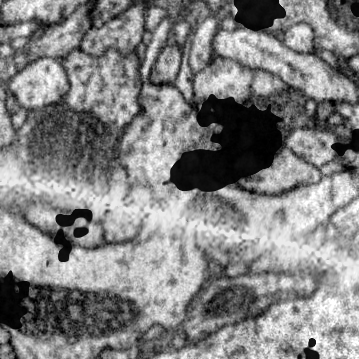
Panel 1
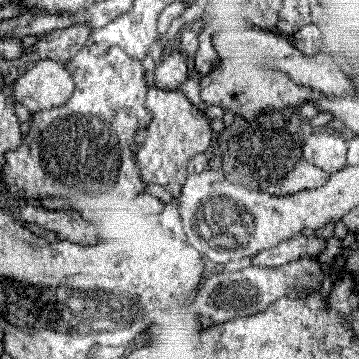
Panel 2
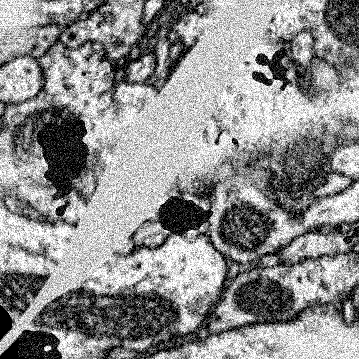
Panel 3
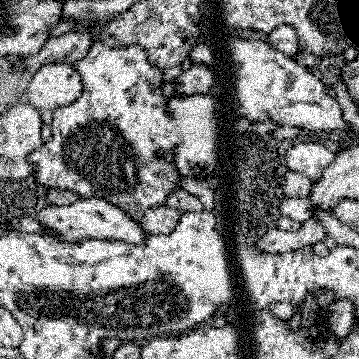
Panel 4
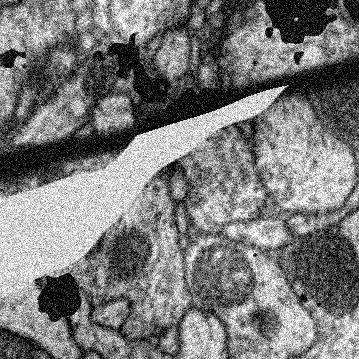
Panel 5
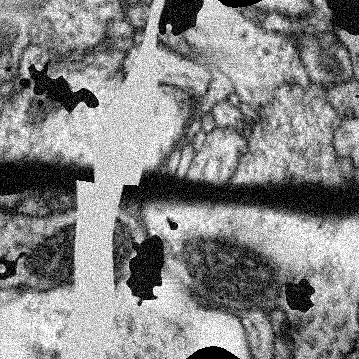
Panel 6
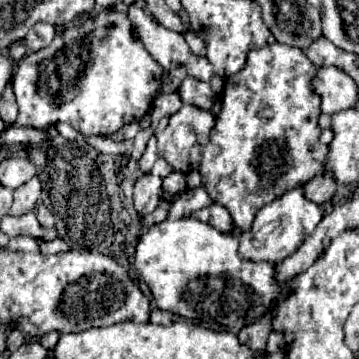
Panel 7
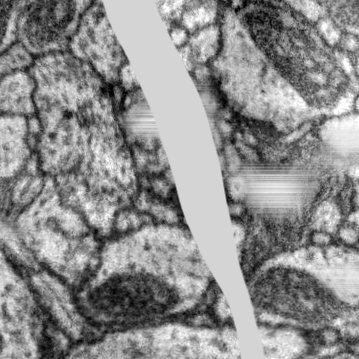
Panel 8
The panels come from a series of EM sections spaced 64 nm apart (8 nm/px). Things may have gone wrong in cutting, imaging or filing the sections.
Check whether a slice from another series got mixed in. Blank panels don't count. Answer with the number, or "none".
5

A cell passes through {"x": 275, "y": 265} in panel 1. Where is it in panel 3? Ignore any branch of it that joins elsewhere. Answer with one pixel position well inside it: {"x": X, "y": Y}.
{"x": 311, "y": 244}

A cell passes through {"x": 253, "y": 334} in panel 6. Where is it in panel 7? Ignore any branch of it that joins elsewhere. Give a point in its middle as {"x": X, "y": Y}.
{"x": 255, "y": 335}

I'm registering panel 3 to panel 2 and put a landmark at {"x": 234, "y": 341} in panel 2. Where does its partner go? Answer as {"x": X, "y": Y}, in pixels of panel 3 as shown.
{"x": 254, "y": 345}

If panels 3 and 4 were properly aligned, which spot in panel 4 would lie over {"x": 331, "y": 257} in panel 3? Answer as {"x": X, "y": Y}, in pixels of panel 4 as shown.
{"x": 286, "y": 256}

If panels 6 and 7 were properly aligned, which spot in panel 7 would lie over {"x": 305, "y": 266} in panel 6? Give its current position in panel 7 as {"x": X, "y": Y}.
{"x": 297, "y": 301}

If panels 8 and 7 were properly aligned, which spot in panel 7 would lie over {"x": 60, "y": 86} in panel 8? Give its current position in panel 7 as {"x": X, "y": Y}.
{"x": 290, "y": 84}

